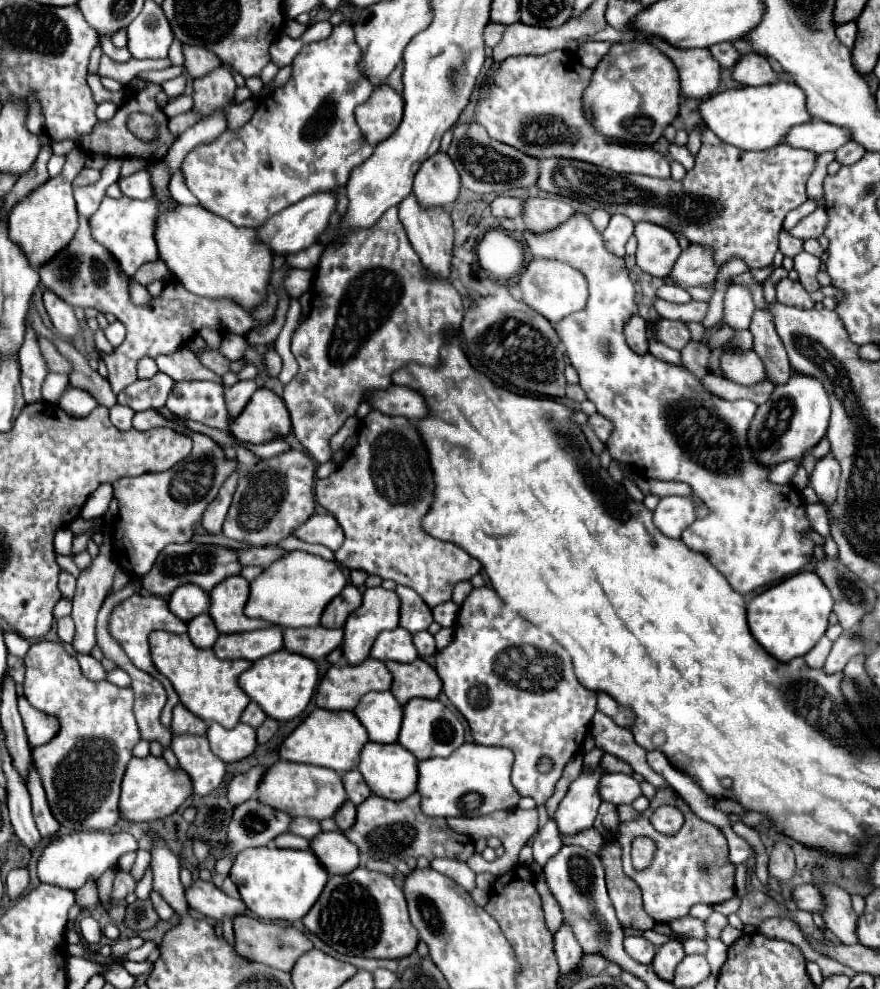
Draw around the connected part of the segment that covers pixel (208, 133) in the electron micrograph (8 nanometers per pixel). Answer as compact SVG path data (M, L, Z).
M213 114L211 118L205 118L205 120L197 122L195 126L191 126L189 130L185 130L175 140L171 150L167 152L167 158L163 158L163 162L167 162L167 166L171 166L171 176L179 170L187 152L191 152L195 146L215 142L215 138L219 138L219 134L223 134L223 130L227 130L223 114Z

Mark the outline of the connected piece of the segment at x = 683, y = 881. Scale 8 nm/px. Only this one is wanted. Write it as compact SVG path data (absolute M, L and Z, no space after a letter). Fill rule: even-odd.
M657 790L657 796L651 800L649 810L641 816L641 820L629 822L627 826L619 826L617 832L617 840L623 848L623 872L633 878L643 892L643 906L645 912L655 920L655 922L663 922L669 924L671 920L683 918L689 914L689 908L695 904L719 904L725 902L729 898L735 896L735 866L731 866L727 854L727 840L725 836L709 822L703 822L701 818L697 818L691 808L673 792L669 790ZM671 804L675 808L679 808L685 816L685 824L683 828L675 834L675 836L665 836L661 832L657 832L651 822L649 816L659 808ZM635 836L649 836L655 840L657 844L657 852L653 858L653 864L641 872L637 872L631 866L631 840Z

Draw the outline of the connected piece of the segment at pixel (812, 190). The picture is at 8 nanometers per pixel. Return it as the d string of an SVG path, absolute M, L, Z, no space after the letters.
M827 154L827 156L821 156L817 158L817 168L815 172L811 174L809 182L807 182L807 198L813 200L815 204L821 204L823 202L823 178L827 174L827 164L833 160L835 156L833 154Z

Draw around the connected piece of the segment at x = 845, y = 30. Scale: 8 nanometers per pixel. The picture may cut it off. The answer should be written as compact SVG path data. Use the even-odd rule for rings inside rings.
M855 20L837 28L837 38L851 50L853 50L853 44L855 44L855 34L857 34L857 22Z

